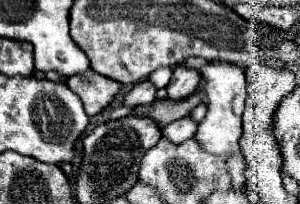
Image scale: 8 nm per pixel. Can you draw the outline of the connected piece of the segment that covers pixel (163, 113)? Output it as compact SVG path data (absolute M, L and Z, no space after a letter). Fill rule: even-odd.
M198 89L196 93L192 93L190 97L180 99L180 101L156 99L150 105L138 105L132 113L134 115L148 115L148 117L152 117L158 123L158 127L166 127L168 123L186 117L196 105L204 103L204 99L206 99L204 97L204 89Z

